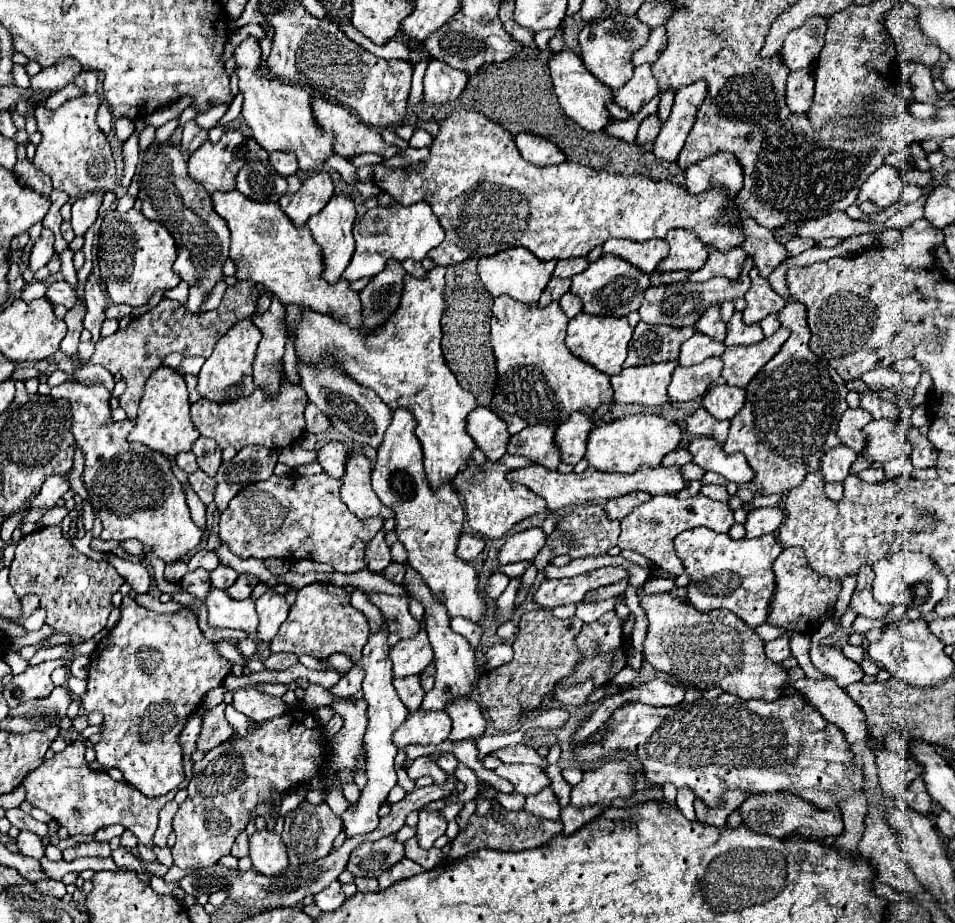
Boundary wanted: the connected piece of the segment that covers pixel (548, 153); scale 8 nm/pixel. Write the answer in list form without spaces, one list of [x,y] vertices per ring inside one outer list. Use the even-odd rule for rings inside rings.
[[[519,133],[515,137],[517,149],[521,157],[537,167],[549,167],[549,165],[559,165],[565,161],[565,155],[547,139],[541,139],[531,133]]]

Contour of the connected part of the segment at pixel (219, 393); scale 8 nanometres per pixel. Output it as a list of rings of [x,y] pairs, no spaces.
[[[243,319],[235,323],[215,345],[211,357],[203,363],[199,371],[199,393],[205,399],[211,399],[215,403],[231,403],[235,399],[241,399],[243,395],[249,395],[253,391],[253,377],[251,367],[255,361],[255,351],[261,339],[261,331],[253,325],[251,319]]]

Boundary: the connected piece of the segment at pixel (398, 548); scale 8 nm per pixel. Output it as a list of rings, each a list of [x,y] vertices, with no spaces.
[[[389,531],[389,533],[385,535],[385,539],[387,539],[387,545],[391,547],[391,559],[403,563],[407,555],[405,555],[405,547],[403,547],[403,543],[397,539],[397,533],[395,533],[395,531]]]

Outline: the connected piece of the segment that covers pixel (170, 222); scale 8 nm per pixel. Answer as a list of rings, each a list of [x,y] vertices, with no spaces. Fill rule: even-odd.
[[[153,143],[145,153],[141,153],[139,199],[143,201],[143,215],[147,219],[157,219],[175,237],[179,255],[173,267],[183,281],[193,283],[189,287],[185,309],[195,315],[201,313],[201,305],[211,295],[213,287],[225,279],[223,265],[229,259],[231,241],[225,219],[213,211],[209,193],[199,181],[189,177],[185,157],[171,143]]]

